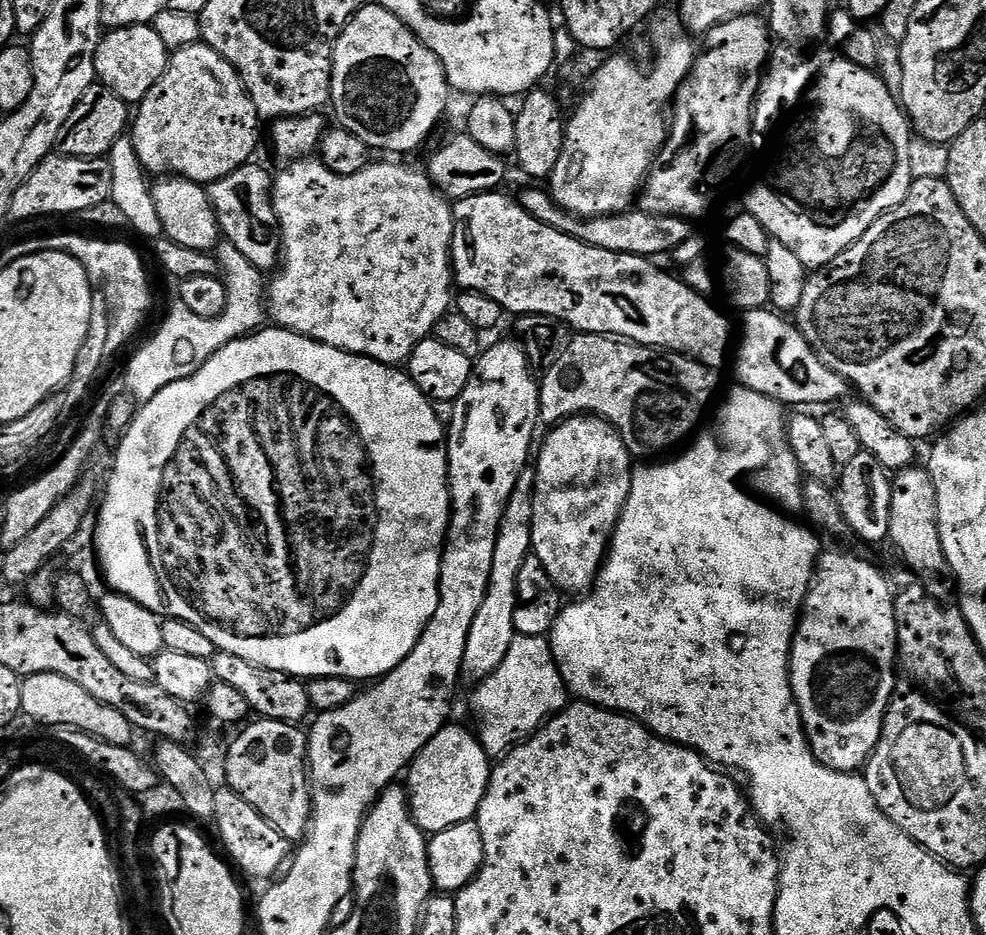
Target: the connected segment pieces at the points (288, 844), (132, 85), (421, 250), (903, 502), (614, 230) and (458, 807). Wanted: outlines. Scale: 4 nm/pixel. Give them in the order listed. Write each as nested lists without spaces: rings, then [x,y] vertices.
[[[217,787],[214,794],[215,824],[220,831],[220,840],[228,851],[227,859],[248,876],[257,876],[260,880],[267,876],[275,877],[293,855],[293,841],[286,839],[273,824],[266,822],[266,818],[262,818],[262,814],[258,814],[258,810],[254,810],[254,806],[250,806],[250,802],[246,802],[246,798],[239,796],[233,788]]]
[[[146,24],[113,28],[101,39],[96,51],[96,78],[129,106],[139,105],[168,69],[170,49],[158,34]]]
[[[319,159],[293,160],[285,163],[279,173],[275,173],[272,181],[272,201],[280,223],[280,242],[282,259],[278,271],[271,277],[266,288],[268,312],[272,315],[273,325],[285,328],[317,340],[319,344],[329,344],[341,348],[343,352],[353,352],[356,356],[369,356],[383,364],[400,366],[407,361],[409,354],[423,340],[429,339],[436,331],[436,324],[449,312],[454,304],[454,277],[452,274],[452,235],[454,234],[454,218],[452,204],[448,197],[432,186],[432,179],[427,171],[407,168],[404,164],[376,164],[369,162],[358,174],[343,176],[334,174],[334,170],[326,170]]]
[[[913,466],[895,473],[890,498],[891,543],[896,543],[903,563],[916,575],[917,581],[935,600],[951,601],[954,596],[954,577],[952,567],[942,550],[942,538],[938,526],[938,498],[934,482],[927,467]]]
[[[532,186],[518,196],[521,206],[530,213],[538,222],[546,226],[556,228],[567,236],[586,242],[590,246],[598,246],[602,250],[614,250],[618,254],[634,254],[635,256],[667,257],[673,250],[680,246],[688,236],[693,235],[689,221],[683,216],[659,216],[639,210],[619,212],[615,216],[589,216],[581,218],[573,216],[571,212],[565,212],[558,207],[551,191],[540,186]]]
[[[455,722],[445,724],[438,730],[438,734],[434,734],[434,738],[430,738],[430,742],[426,742],[426,746],[422,746],[420,753],[406,769],[408,807],[412,810],[414,822],[425,834],[435,834],[450,826],[458,826],[473,819],[480,810],[480,803],[488,789],[488,779],[492,776],[492,768],[486,750],[480,745],[479,735],[469,728],[463,728]]]

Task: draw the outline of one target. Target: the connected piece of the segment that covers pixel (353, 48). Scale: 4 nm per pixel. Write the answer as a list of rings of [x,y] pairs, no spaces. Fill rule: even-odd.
[[[368,2],[358,14],[352,16],[352,20],[342,30],[342,34],[336,39],[336,49],[332,51],[332,98],[331,107],[336,107],[336,116],[339,127],[350,130],[350,134],[358,134],[362,142],[368,144],[369,149],[381,148],[384,152],[412,152],[435,128],[436,123],[444,116],[444,111],[448,108],[448,79],[444,73],[444,68],[438,62],[438,58],[431,50],[425,46],[420,39],[390,10],[386,10],[379,2]]]

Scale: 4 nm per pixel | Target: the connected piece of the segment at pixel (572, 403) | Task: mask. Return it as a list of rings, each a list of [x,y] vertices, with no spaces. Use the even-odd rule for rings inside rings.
[[[582,332],[569,339],[566,350],[562,350],[562,358],[558,358],[554,366],[543,369],[539,377],[540,424],[555,426],[571,416],[599,416],[616,429],[633,457],[664,458],[675,453],[681,447],[679,444],[684,439],[687,441],[701,427],[700,419],[703,418],[704,407],[708,404],[708,376],[709,369],[678,352],[643,348],[641,344],[614,336]]]

